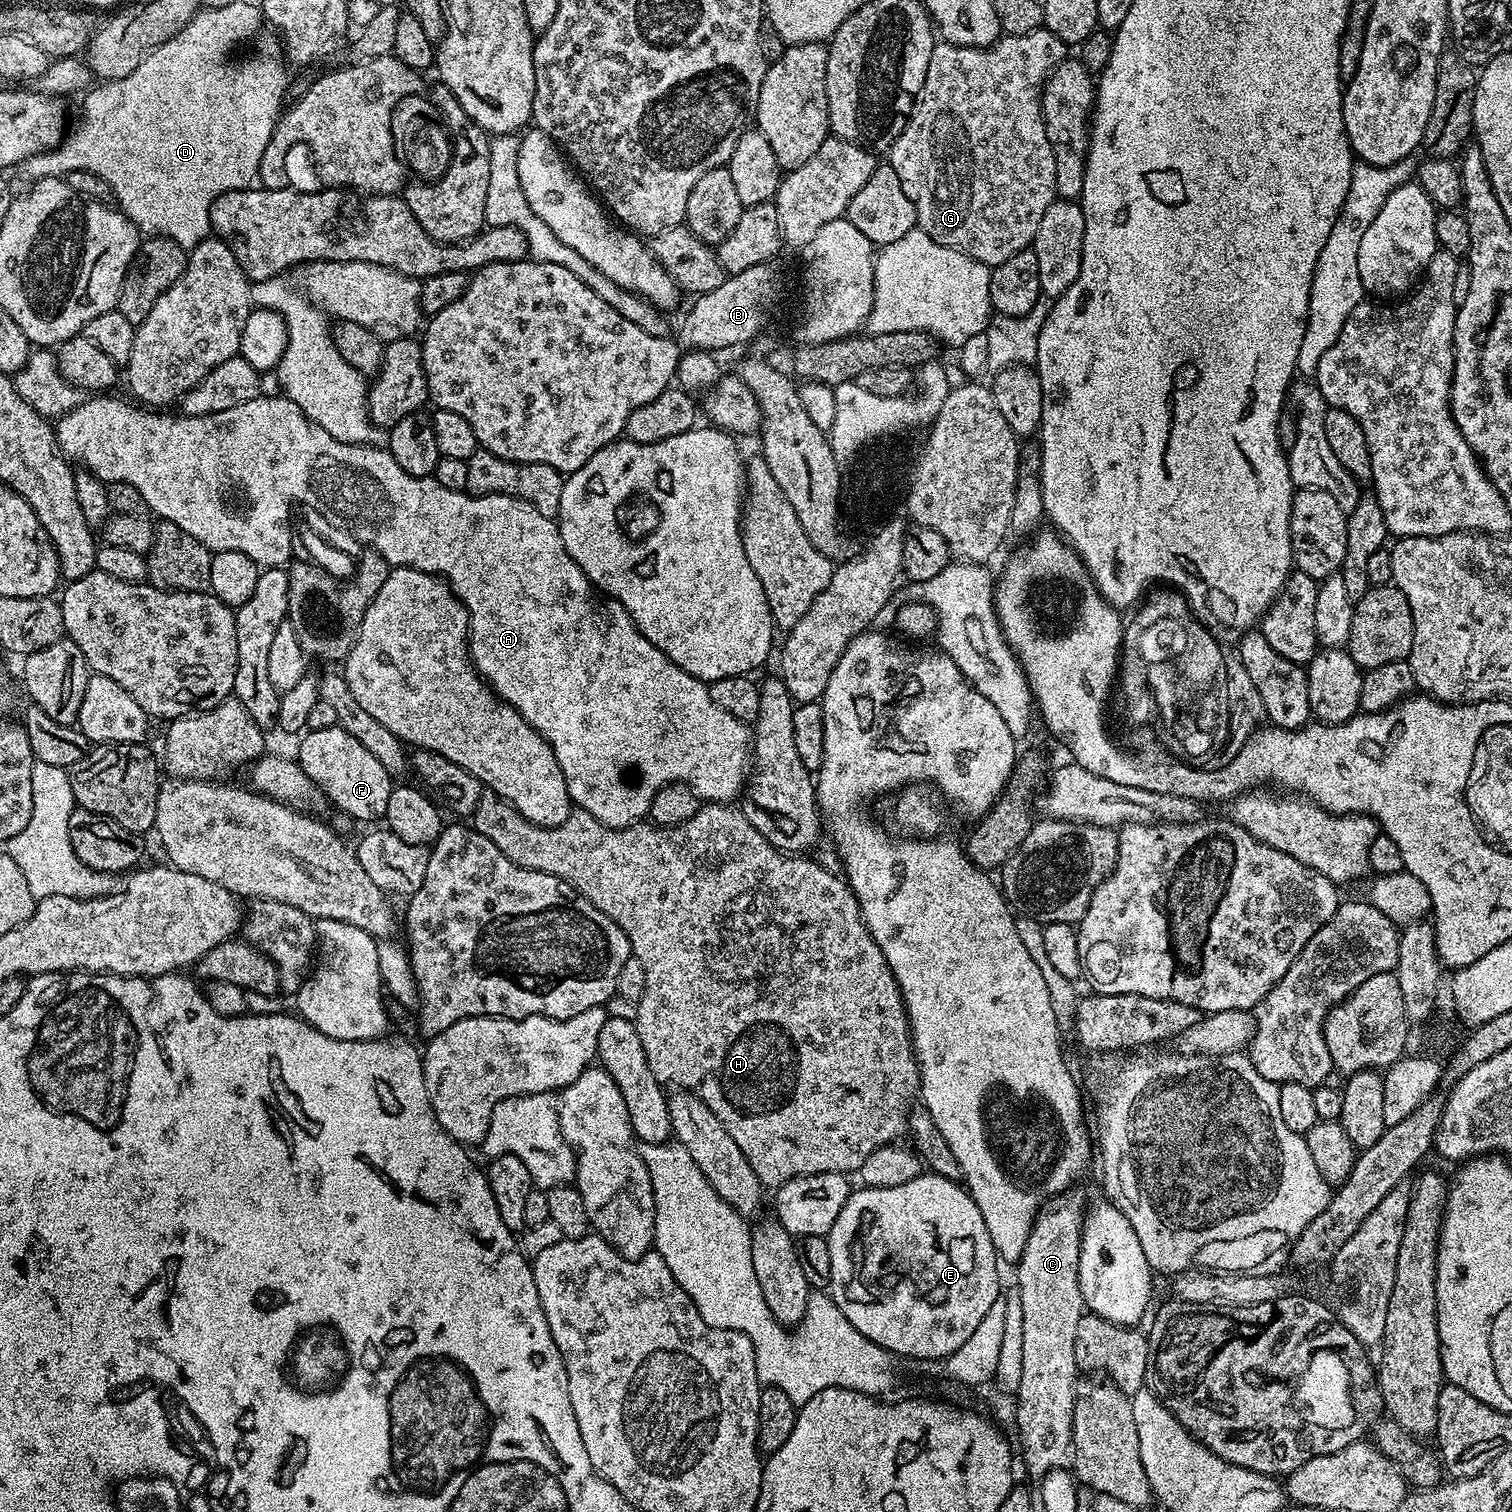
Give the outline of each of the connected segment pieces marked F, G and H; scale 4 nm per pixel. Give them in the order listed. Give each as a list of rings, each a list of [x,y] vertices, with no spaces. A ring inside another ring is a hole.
[[[337,726],[330,730],[305,731],[299,740],[299,766],[320,789],[327,803],[329,800],[334,807],[341,808],[356,820],[379,821],[383,817],[394,780],[382,762],[378,762],[378,758],[374,758],[374,754],[370,754],[370,750],[366,750],[358,738],[353,738],[346,734],[344,728]]]
[[[1049,28],[1030,30],[1030,34],[1017,36],[1001,35],[998,43],[989,48],[962,48],[959,44],[947,42],[937,43],[936,49],[930,54],[930,66],[926,70],[926,82],[922,86],[920,95],[916,97],[910,115],[905,119],[902,134],[892,144],[890,149],[890,163],[894,174],[902,182],[902,190],[906,190],[906,198],[914,202],[916,223],[934,242],[942,246],[950,246],[978,262],[995,266],[1006,262],[1006,258],[1014,258],[1014,254],[1025,251],[1031,245],[1032,239],[1038,234],[1038,225],[1042,223],[1042,214],[1046,214],[1046,206],[1058,199],[1056,194],[1056,179],[1054,178],[1054,150],[1050,150],[1050,138],[1046,138],[1044,115],[1040,105],[1040,92],[1044,81],[1047,80],[1053,68],[1059,66],[1069,55],[1070,48],[1062,42],[1062,38],[1054,35]],[[1000,76],[1017,84],[1020,88],[1036,88],[1034,92],[1000,92]]]
[[[485,791],[472,811],[470,824],[486,834],[486,838],[518,866],[565,880],[623,930],[632,947],[632,955],[642,962],[645,975],[645,990],[636,1002],[634,1023],[654,1078],[662,1086],[672,1083],[706,1102],[706,1106],[714,1110],[718,1122],[730,1130],[730,1138],[738,1142],[738,1150],[746,1154],[746,1162],[750,1162],[765,1189],[775,1190],[788,1180],[810,1174],[852,1174],[859,1170],[870,1153],[877,1152],[883,1144],[899,1141],[908,1131],[908,1109],[920,1091],[920,1067],[912,1048],[908,1009],[904,1007],[900,987],[882,950],[878,950],[878,942],[874,942],[862,918],[860,904],[847,879],[836,877],[816,860],[807,860],[807,855],[781,852],[750,826],[739,807],[732,807],[736,806],[728,802],[704,802],[694,818],[669,828],[659,828],[651,822],[637,822],[628,828],[608,828],[588,812],[574,810],[558,826],[540,828],[522,818],[518,809],[501,800],[495,792]]]

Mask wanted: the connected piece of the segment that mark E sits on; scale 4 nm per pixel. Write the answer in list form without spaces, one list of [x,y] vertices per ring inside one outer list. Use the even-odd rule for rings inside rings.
[[[921,1174],[902,1186],[886,1186],[885,1188],[857,1187],[849,1195],[848,1201],[842,1206],[838,1218],[834,1218],[834,1226],[828,1231],[826,1237],[830,1252],[830,1295],[832,1301],[846,1314],[846,1322],[858,1330],[870,1342],[882,1346],[887,1352],[893,1352],[897,1358],[909,1356],[913,1362],[922,1360],[941,1360],[943,1356],[954,1354],[970,1334],[974,1334],[978,1322],[986,1318],[986,1310],[994,1306],[994,1302],[1001,1299],[1000,1268],[998,1257],[994,1250],[994,1242],[990,1242],[990,1230],[986,1230],[986,1222],[982,1222],[982,1214],[973,1202],[967,1187],[961,1186],[955,1180],[947,1180],[935,1174]]]

